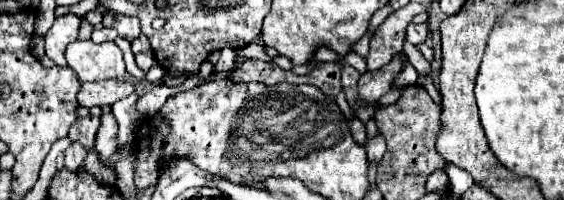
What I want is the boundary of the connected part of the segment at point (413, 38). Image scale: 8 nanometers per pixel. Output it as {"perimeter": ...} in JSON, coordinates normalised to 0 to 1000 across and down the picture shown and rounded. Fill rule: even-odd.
{"perimeter":[[[727,115],[722,140],[720,200],[730,210],[730,220],[745,220],[745,210],[755,200],[755,170],[759,170],[759,130],[755,130],[755,115]]]}

